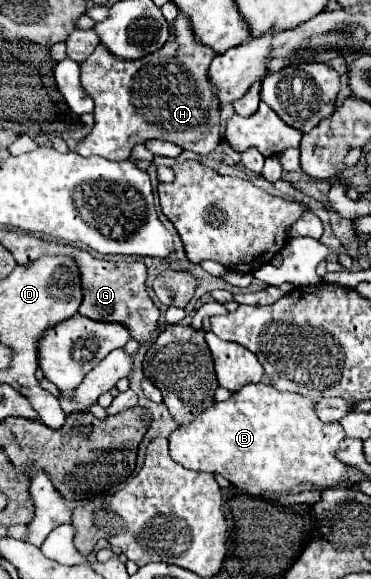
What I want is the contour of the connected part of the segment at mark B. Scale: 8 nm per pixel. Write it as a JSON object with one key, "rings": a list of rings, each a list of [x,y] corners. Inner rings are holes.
{"rings":[[[269,383],[247,385],[241,391],[235,391],[227,401],[211,405],[211,409],[203,411],[189,425],[177,427],[169,437],[169,453],[171,457],[187,469],[205,471],[205,473],[221,473],[235,487],[251,493],[291,493],[295,487],[313,485],[319,489],[341,487],[349,465],[337,459],[339,443],[345,439],[345,431],[339,423],[323,423],[317,417],[317,405],[297,393],[277,391]]]}

